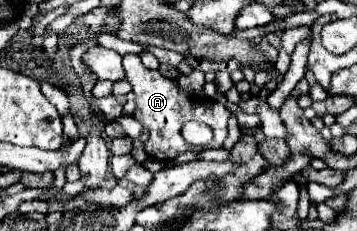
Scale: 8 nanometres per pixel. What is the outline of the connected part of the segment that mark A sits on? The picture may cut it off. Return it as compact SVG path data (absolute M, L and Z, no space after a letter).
M125 54L125 72L127 72L127 82L133 86L135 98L137 98L137 110L133 114L133 118L137 122L143 124L143 128L149 128L149 138L145 142L145 152L147 156L155 158L155 160L173 160L179 154L185 154L189 150L193 150L191 144L187 144L183 140L183 136L179 134L183 124L189 120L199 120L203 124L207 124L209 128L213 128L215 138L209 142L207 148L223 148L223 142L227 138L227 120L229 120L229 110L217 102L217 100L199 100L199 98L191 98L189 94L181 92L181 88L177 86L175 80L165 78L159 70L147 70L141 64L141 58L137 54Z

